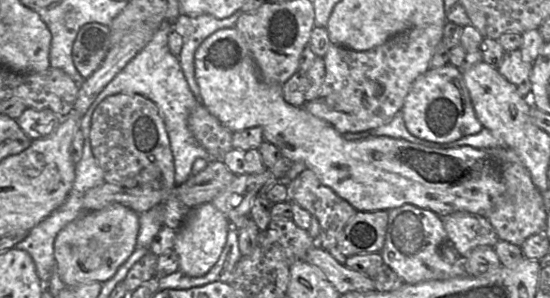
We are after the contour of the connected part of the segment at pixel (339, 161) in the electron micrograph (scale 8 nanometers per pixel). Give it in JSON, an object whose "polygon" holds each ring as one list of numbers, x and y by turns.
{"polygon":[[235,27,219,29,204,39,194,55,194,71,201,96,199,103,224,127,232,133,250,127,262,128,263,139,275,145,283,157,292,163,304,163,323,185,331,188,357,211,389,211,412,204,429,209,441,218,457,211,487,218,497,198,505,191,500,170,488,150,471,146,434,148,387,136,347,140,330,123,303,107,288,104,283,98,282,85,264,80,243,36]]}

